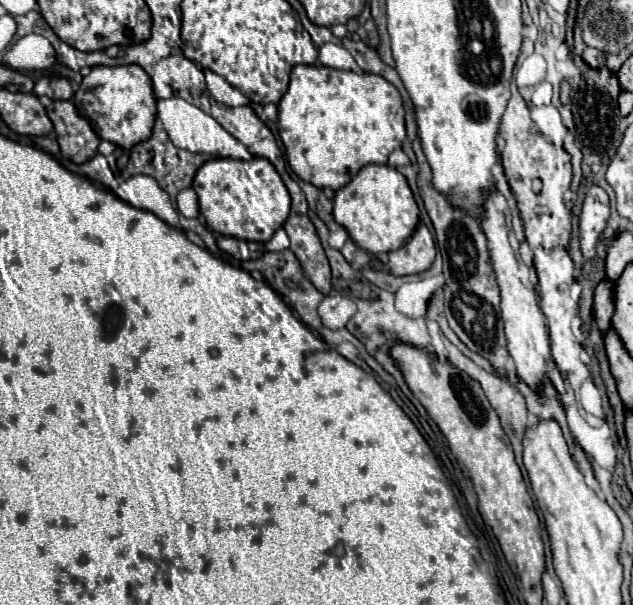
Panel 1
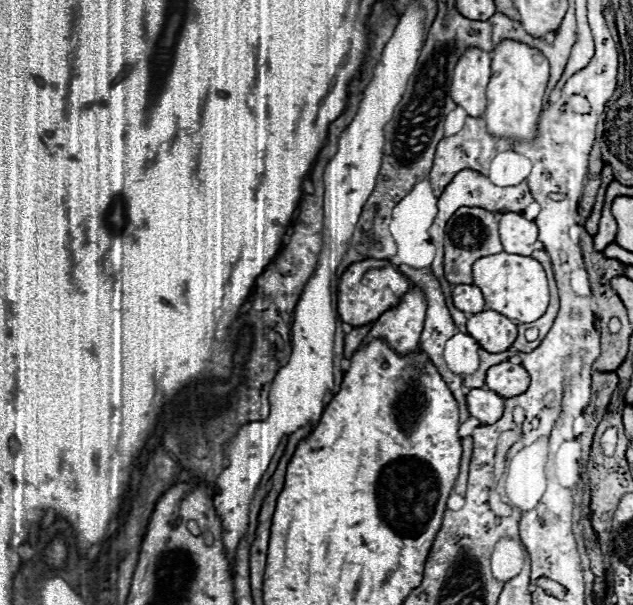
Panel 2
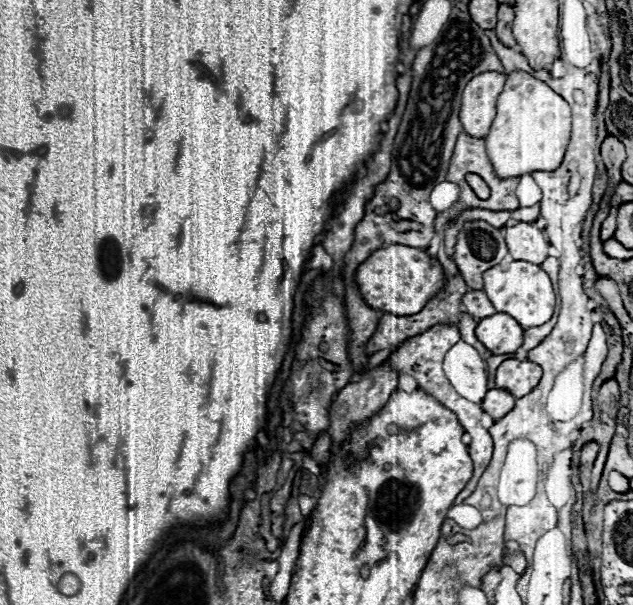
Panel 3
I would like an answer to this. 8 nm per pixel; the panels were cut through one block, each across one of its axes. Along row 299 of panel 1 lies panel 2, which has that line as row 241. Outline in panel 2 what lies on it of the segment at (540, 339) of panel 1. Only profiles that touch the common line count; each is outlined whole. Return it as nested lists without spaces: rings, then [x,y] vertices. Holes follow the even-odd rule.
[[[506,212],[500,220],[500,240],[504,252],[520,252],[520,256],[530,256],[534,252],[534,242],[538,240],[538,228],[522,214]]]

